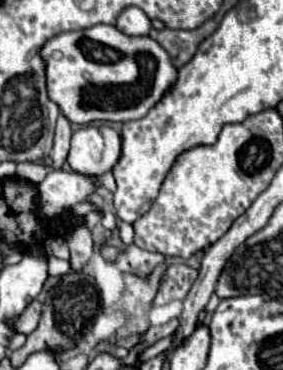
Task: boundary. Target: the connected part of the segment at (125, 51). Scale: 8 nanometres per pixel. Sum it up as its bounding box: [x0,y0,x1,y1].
[40,25,178,125]

